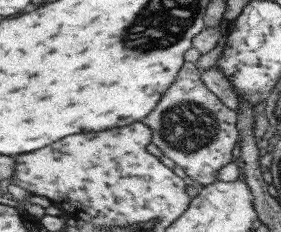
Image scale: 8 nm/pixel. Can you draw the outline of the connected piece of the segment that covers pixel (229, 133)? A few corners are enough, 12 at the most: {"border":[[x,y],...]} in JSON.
{"border":[[195,64],[141,122],[195,180],[215,181],[239,141],[235,111]]}

